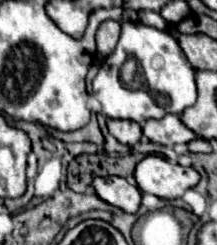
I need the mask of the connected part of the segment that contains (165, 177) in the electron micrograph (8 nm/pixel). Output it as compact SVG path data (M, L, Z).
M146 156L136 166L136 182L142 192L158 198L180 198L188 188L194 188L200 174L194 168L184 168L162 156Z

